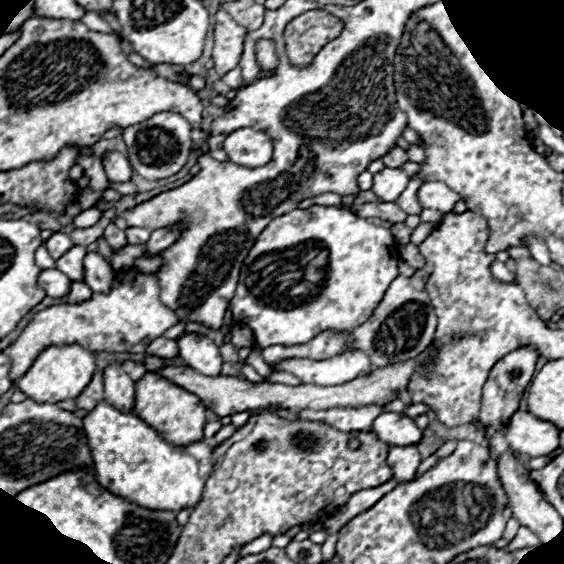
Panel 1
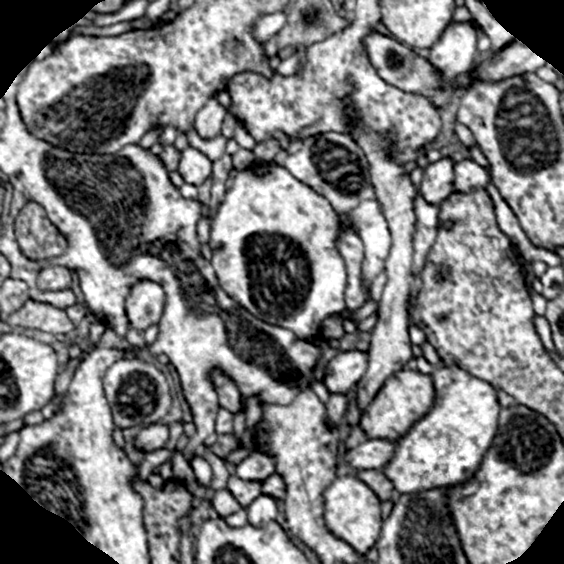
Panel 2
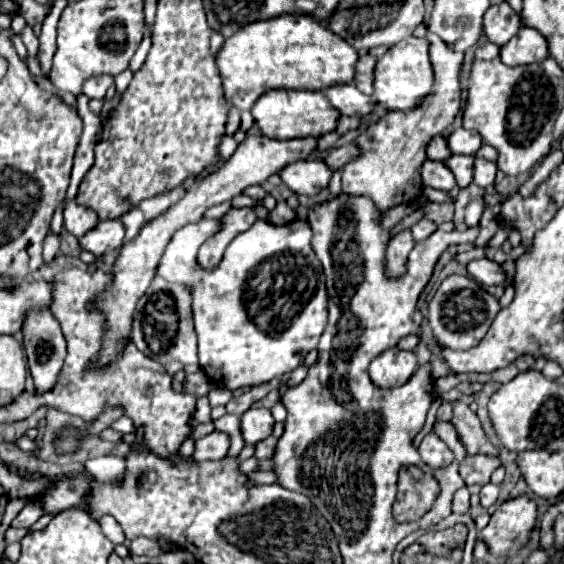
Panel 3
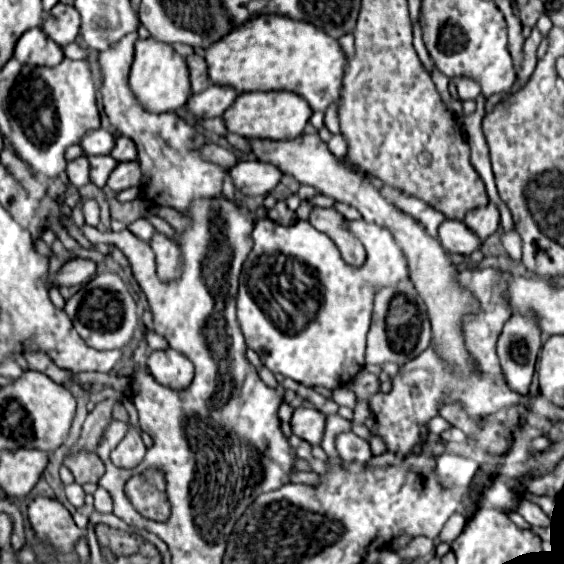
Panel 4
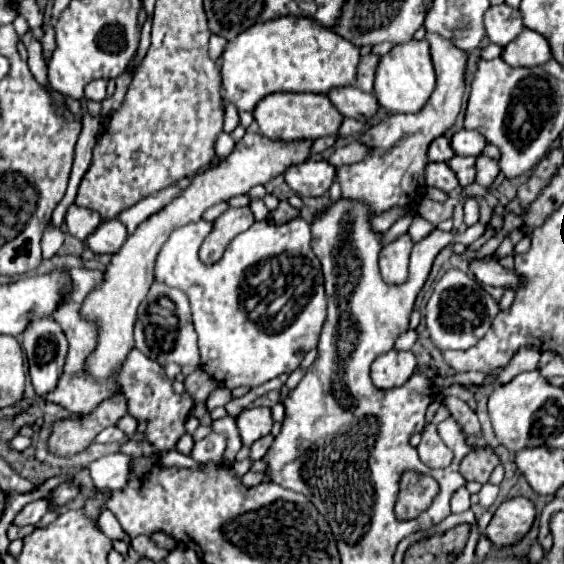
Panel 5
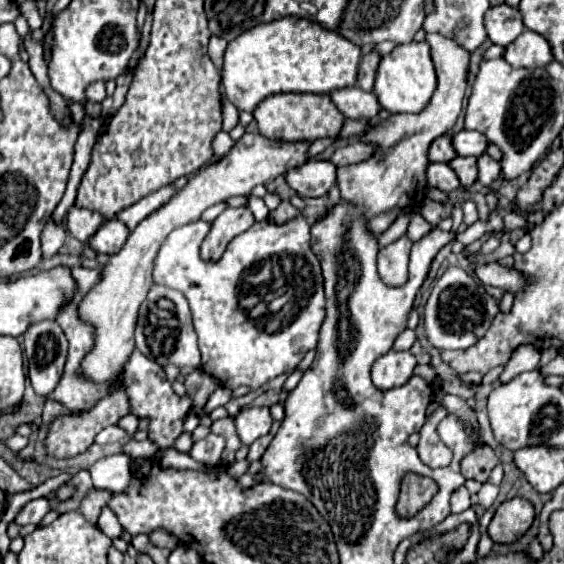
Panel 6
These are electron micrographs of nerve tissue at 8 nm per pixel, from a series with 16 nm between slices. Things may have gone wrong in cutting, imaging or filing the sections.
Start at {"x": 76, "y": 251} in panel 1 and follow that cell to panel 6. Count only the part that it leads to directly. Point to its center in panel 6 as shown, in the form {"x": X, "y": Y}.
{"x": 466, "y": 168}

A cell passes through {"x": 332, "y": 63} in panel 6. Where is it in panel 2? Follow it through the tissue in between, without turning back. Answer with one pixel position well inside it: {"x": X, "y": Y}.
{"x": 445, "y": 448}

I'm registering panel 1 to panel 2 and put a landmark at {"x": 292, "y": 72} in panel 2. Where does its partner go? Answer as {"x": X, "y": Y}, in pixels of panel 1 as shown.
{"x": 492, "y": 274}

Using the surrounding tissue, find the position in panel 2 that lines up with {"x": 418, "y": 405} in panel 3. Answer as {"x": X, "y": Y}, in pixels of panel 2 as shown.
{"x": 99, "y": 297}

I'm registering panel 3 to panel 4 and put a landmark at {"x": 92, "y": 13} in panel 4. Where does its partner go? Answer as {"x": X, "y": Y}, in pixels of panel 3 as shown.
{"x": 471, "y": 13}

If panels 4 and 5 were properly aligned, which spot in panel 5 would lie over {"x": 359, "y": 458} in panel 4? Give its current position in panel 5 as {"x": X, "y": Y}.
{"x": 204, "y": 458}

